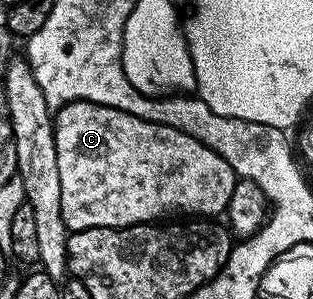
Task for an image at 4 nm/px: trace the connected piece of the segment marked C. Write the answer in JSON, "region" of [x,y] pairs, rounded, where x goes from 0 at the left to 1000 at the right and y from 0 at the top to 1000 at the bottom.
{"region":[[[236,334],[224,348],[182,365],[173,388],[173,458],[179,462],[179,555],[192,555],[192,702],[204,722],[204,742],[224,776],[252,776],[284,763],[406,763],[412,749],[473,749],[505,742],[514,722],[543,722],[553,709],[610,709],[620,729],[684,729],[719,712],[728,689],[728,662],[741,662],[741,635],[754,612],[754,579],[741,555],[690,502],[652,488],[613,448],[562,435],[550,421],[502,415],[482,401],[463,401],[444,388],[409,381],[396,368],[371,368],[358,355],[297,348],[278,334]]]}

